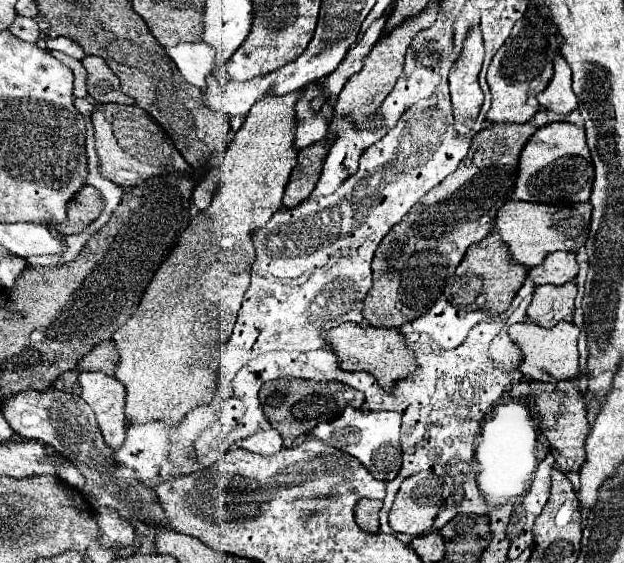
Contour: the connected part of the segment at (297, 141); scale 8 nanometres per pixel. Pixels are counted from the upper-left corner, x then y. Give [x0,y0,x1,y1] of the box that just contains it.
[294,86,328,150]

